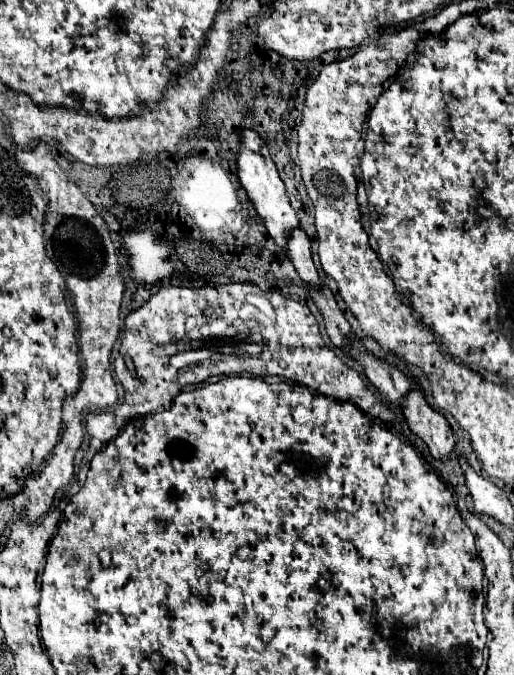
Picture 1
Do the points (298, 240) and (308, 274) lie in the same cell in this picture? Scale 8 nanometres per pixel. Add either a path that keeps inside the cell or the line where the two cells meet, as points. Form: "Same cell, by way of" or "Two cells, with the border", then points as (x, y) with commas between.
Same cell, by way of (301, 258)

